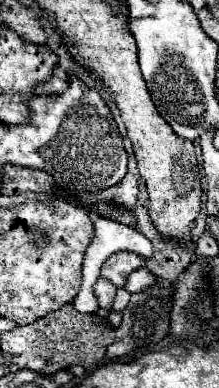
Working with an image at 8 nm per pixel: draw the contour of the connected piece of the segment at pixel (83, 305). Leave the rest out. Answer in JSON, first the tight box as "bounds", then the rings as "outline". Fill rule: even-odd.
{"bounds":[72,218,152,312],"outline":[[[99,218],[94,222],[94,236],[92,236],[92,242],[88,244],[88,250],[86,250],[86,256],[84,256],[84,276],[82,276],[82,288],[80,288],[80,294],[78,298],[72,302],[74,308],[78,308],[80,312],[96,312],[98,310],[98,302],[96,302],[96,296],[92,292],[92,286],[96,284],[96,280],[100,278],[100,268],[102,264],[106,262],[106,258],[118,250],[130,250],[130,252],[136,252],[136,254],[142,254],[144,258],[150,258],[152,256],[152,244],[150,240],[130,228],[130,226],[122,226],[122,224],[107,220],[105,218]]]}

